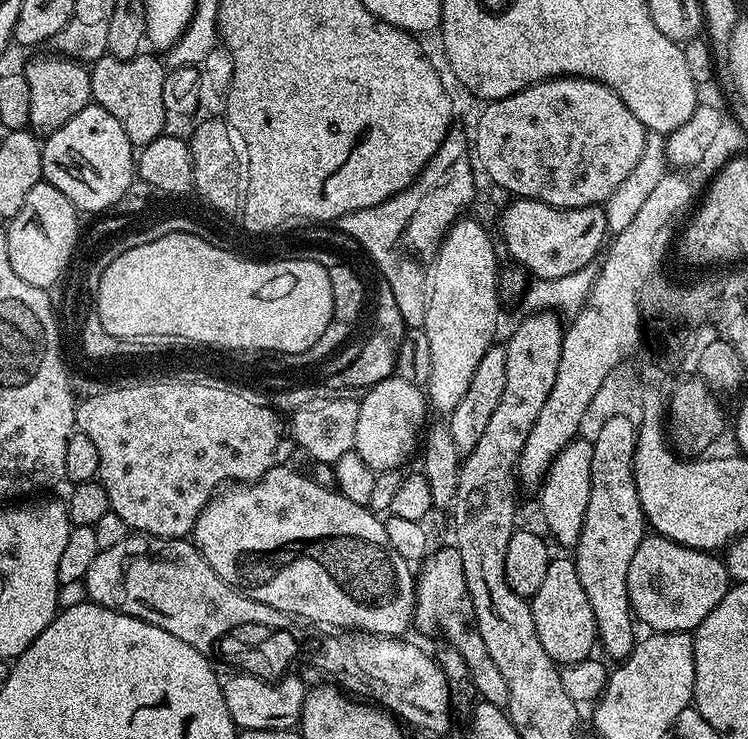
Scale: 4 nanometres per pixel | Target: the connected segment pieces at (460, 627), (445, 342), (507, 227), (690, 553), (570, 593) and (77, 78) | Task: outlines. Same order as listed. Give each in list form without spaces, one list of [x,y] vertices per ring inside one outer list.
[[[455,546],[440,548],[419,565],[416,579],[416,614],[415,627],[424,632],[440,631],[444,640],[455,647],[469,666],[472,681],[476,683],[479,695],[494,706],[507,709],[510,698],[510,686],[506,686],[506,678],[494,666],[490,653],[486,650],[486,642],[476,632],[476,615],[470,602],[470,594],[466,590],[466,574],[462,574],[462,558]]]
[[[457,219],[445,232],[443,241],[436,250],[436,258],[430,269],[430,291],[423,326],[430,342],[430,378],[426,385],[426,399],[433,409],[436,407],[443,414],[452,413],[454,406],[462,402],[470,387],[470,378],[474,378],[474,370],[478,367],[478,362],[482,362],[482,354],[486,354],[486,350],[497,339],[496,323],[500,320],[501,269],[496,268],[496,248],[492,245],[487,230],[478,221],[464,219]]]
[[[523,198],[511,202],[513,204],[500,216],[500,236],[505,250],[529,277],[537,280],[566,278],[566,274],[589,267],[592,259],[601,255],[609,239],[603,207],[552,208],[546,202]]]
[[[655,534],[645,535],[634,550],[630,574],[626,574],[632,615],[652,632],[692,632],[722,602],[729,587],[728,568],[719,555],[687,548]]]
[[[549,559],[546,578],[530,598],[530,603],[534,614],[534,630],[538,630],[542,647],[557,665],[582,662],[593,655],[592,647],[595,649],[598,644],[596,619],[590,598],[586,598],[586,590],[582,590],[582,582],[578,582],[575,559]]]
[[[59,54],[51,55],[36,56],[22,68],[26,82],[30,86],[28,128],[36,134],[47,134],[66,126],[66,122],[70,122],[70,118],[78,114],[78,110],[93,103],[91,71],[79,60]]]

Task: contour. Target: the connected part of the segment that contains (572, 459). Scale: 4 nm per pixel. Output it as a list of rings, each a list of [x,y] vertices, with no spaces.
[[[573,442],[552,460],[542,483],[539,485],[540,508],[544,511],[544,524],[552,531],[551,539],[562,547],[571,549],[582,534],[582,522],[586,518],[586,506],[590,506],[590,462],[591,443]]]

